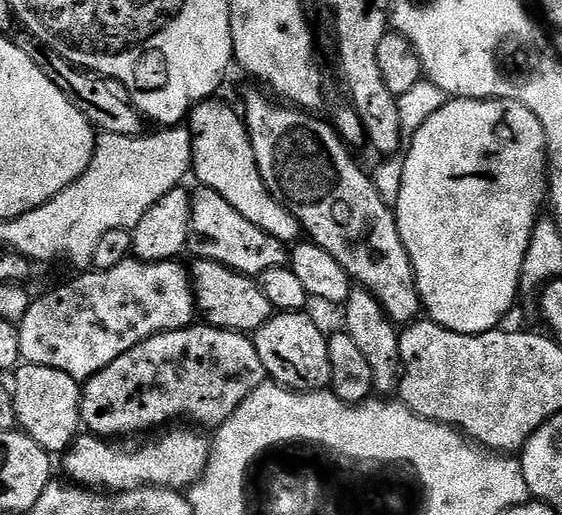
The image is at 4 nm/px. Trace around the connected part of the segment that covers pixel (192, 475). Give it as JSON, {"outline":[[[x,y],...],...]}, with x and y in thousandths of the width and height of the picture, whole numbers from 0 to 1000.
{"outline":[[[299,831],[283,847],[265,849],[258,866],[201,862],[169,847],[137,849],[112,883],[114,913],[130,938],[151,948],[183,948],[205,955],[246,944],[295,944],[302,951],[326,953],[342,946],[363,922],[377,870],[372,852],[363,852],[354,833],[313,833],[320,831]]]}

